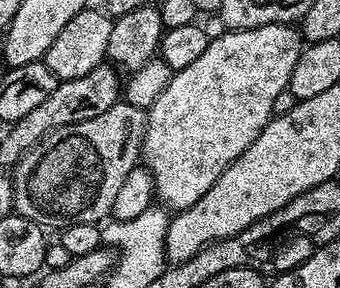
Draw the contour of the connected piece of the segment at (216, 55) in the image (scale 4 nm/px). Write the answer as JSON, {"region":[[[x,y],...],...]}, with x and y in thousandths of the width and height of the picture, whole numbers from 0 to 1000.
{"region":[[[797,80],[794,87],[750,94],[732,108],[662,104],[656,118],[641,125],[638,135],[632,125],[615,146],[606,184],[594,184],[594,198],[576,201],[562,226],[547,226],[547,240],[515,250],[506,278],[488,295],[488,309],[476,309],[465,351],[453,351],[453,365],[432,375],[429,385],[435,431],[429,434],[429,462],[418,476],[418,566],[447,608],[447,625],[459,646],[456,688],[485,722],[503,726],[509,736],[544,733],[550,719],[571,712],[571,698],[582,698],[582,684],[594,684],[594,670],[618,660],[641,628],[641,615],[653,615],[662,587],[759,479],[771,448],[788,431],[791,413],[803,410],[800,382],[806,378],[806,351],[818,340],[818,323],[847,313],[853,253],[865,253],[865,226],[876,226],[876,198],[900,160],[885,111],[868,90],[841,80]]]}

